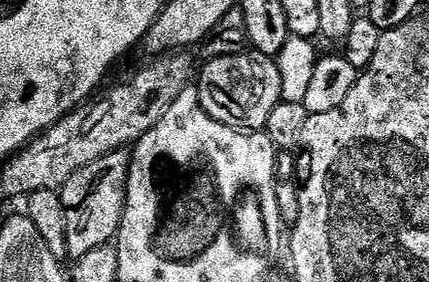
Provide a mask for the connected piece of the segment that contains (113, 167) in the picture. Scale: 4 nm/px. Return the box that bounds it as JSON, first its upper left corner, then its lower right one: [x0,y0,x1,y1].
[60,150,131,258]

